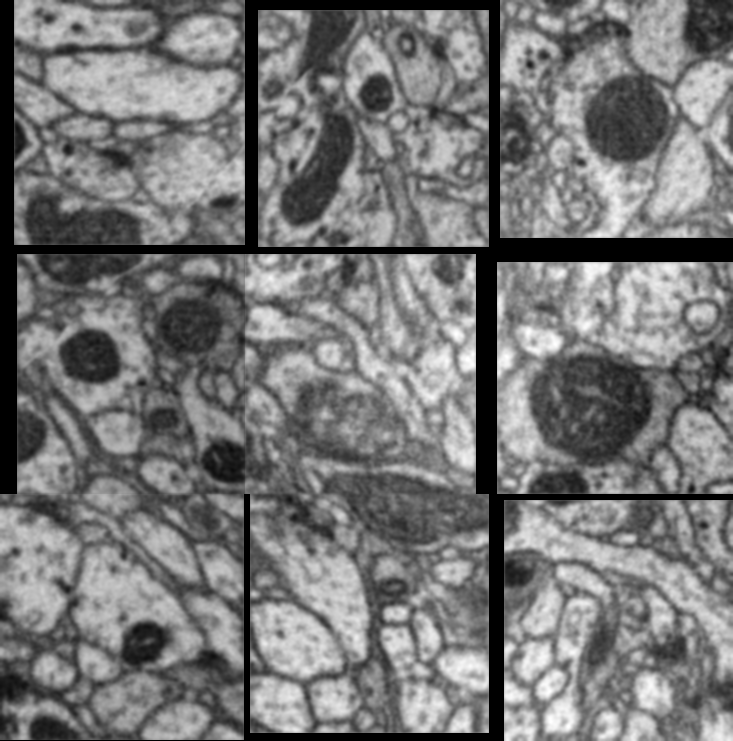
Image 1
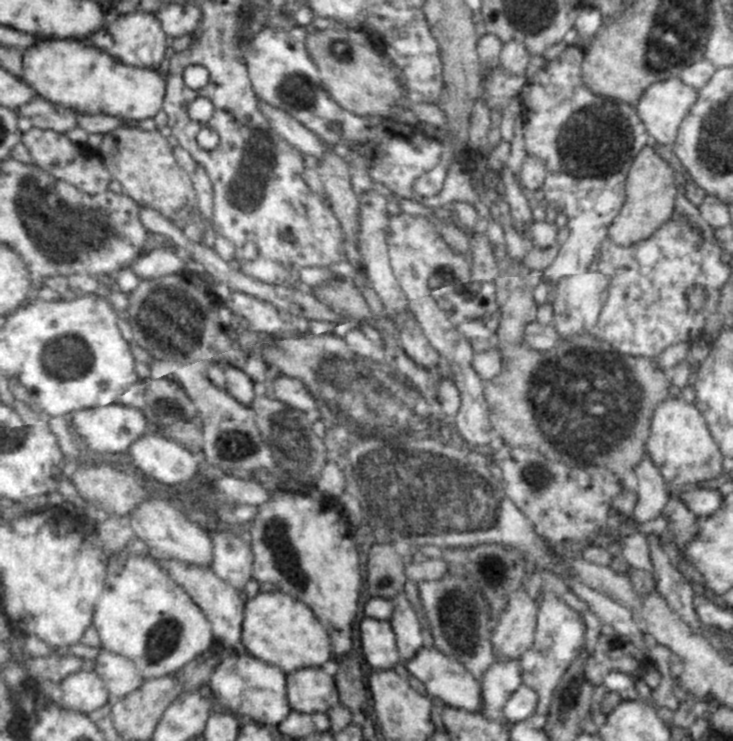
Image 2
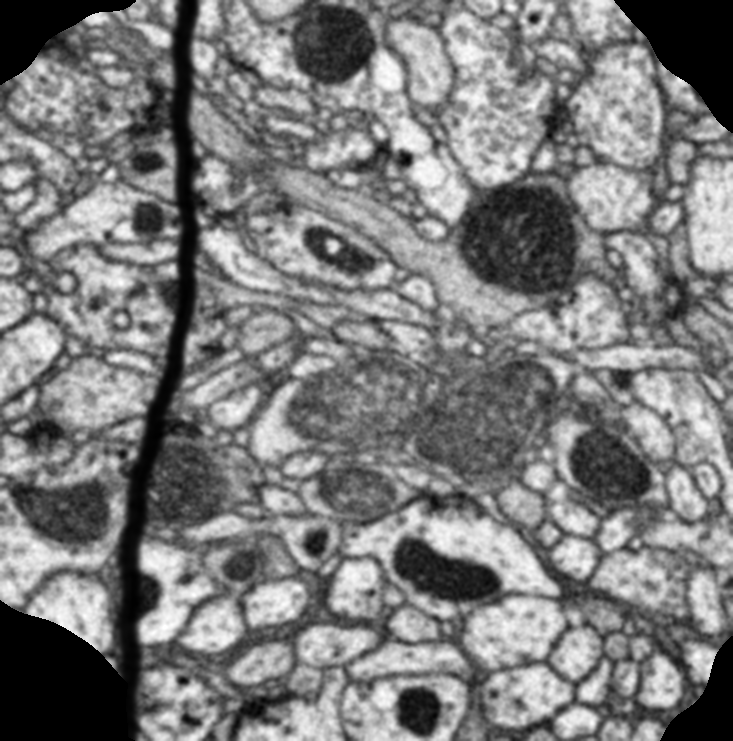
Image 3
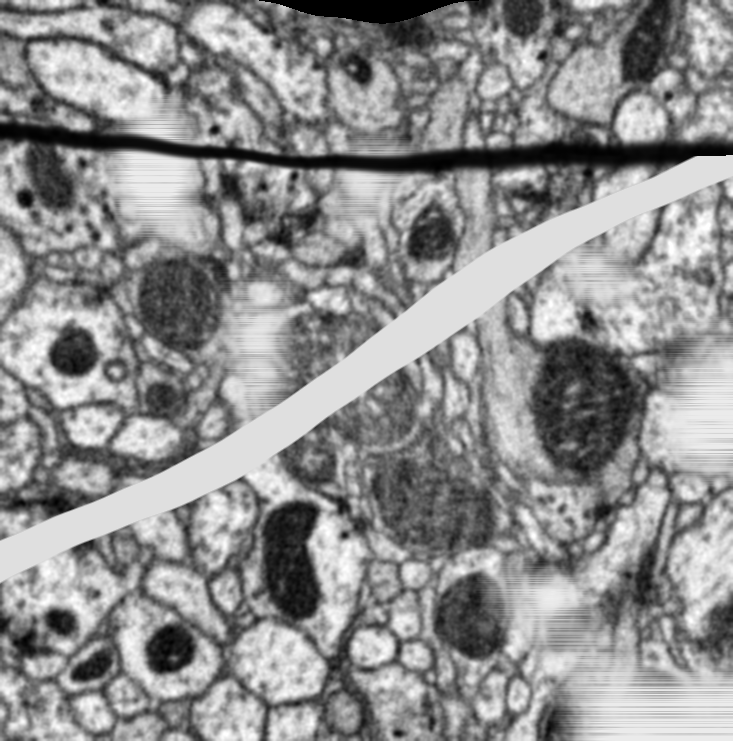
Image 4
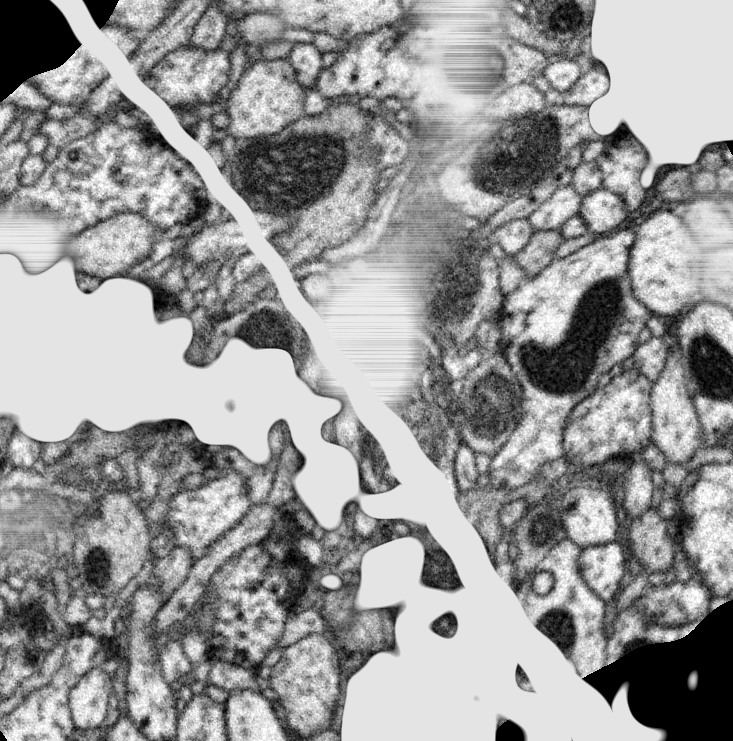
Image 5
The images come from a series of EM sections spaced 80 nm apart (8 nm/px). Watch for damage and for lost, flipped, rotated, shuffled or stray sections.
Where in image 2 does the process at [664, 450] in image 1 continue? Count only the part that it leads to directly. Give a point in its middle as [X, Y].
[653, 495]

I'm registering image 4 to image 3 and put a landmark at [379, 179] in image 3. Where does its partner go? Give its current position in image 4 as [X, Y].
[518, 206]

